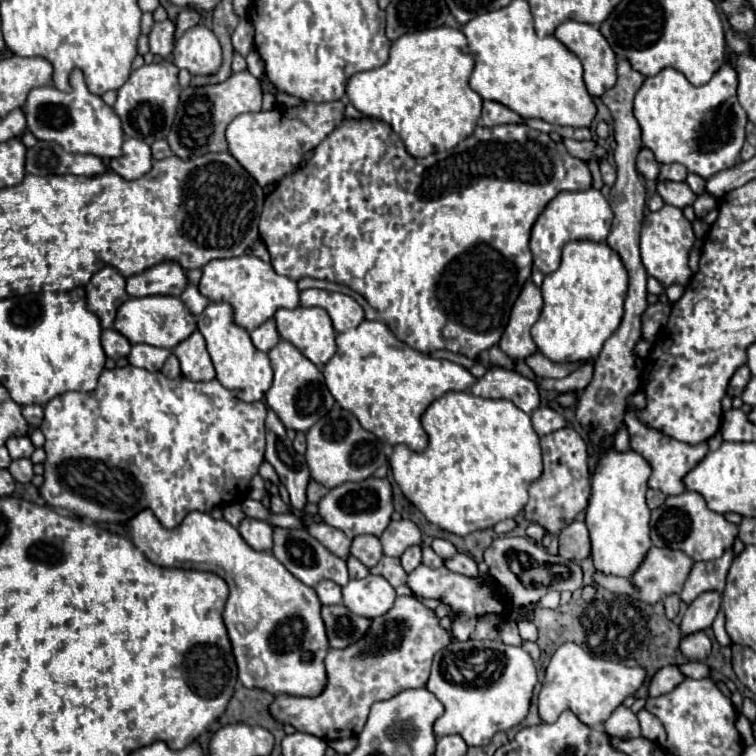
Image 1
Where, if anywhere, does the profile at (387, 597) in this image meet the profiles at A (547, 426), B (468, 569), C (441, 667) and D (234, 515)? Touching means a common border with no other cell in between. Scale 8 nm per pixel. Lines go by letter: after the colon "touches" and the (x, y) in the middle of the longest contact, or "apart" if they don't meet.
A: apart
B: apart
C: apart
D: apart

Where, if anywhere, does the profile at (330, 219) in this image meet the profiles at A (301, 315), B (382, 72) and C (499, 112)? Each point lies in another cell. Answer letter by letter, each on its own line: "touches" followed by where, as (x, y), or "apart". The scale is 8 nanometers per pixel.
A: apart
B: touches (405, 145)
C: touches (500, 124)

